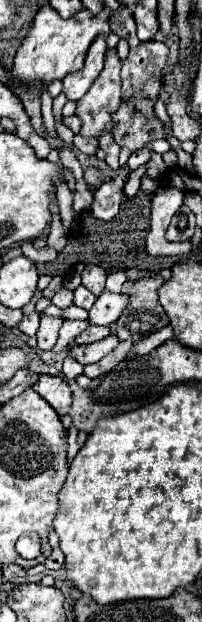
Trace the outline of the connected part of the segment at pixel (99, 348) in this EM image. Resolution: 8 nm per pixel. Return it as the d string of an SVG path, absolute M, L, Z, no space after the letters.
M109 334L107 338L89 344L89 346L73 346L73 358L77 358L81 364L93 364L97 360L101 360L103 356L107 356L111 350L115 350L119 344L119 338L115 334Z

